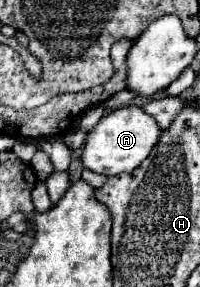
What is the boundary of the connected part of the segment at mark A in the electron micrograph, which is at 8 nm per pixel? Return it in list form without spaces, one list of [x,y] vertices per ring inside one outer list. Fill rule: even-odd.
[[[127,105],[127,107],[115,109],[107,117],[103,117],[87,135],[81,161],[87,169],[107,175],[107,177],[119,175],[119,173],[131,173],[151,153],[161,133],[163,129],[141,107]]]

